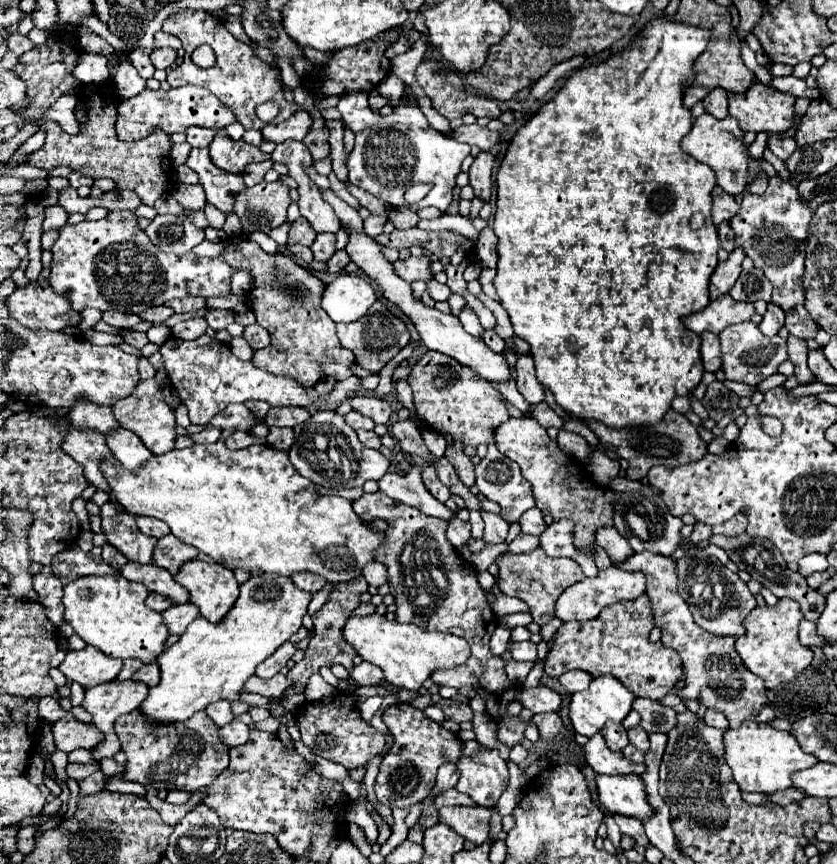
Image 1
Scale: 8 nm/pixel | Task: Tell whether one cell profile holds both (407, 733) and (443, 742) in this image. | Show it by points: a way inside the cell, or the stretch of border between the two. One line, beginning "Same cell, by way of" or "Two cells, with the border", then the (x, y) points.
Same cell, by way of (424, 741)

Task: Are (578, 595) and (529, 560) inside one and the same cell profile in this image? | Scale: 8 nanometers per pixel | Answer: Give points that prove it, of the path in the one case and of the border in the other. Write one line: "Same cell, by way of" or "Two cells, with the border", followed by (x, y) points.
Two cells, with the border (554, 617), (554, 607), (560, 595), (568, 587), (581, 583), (585, 577)

